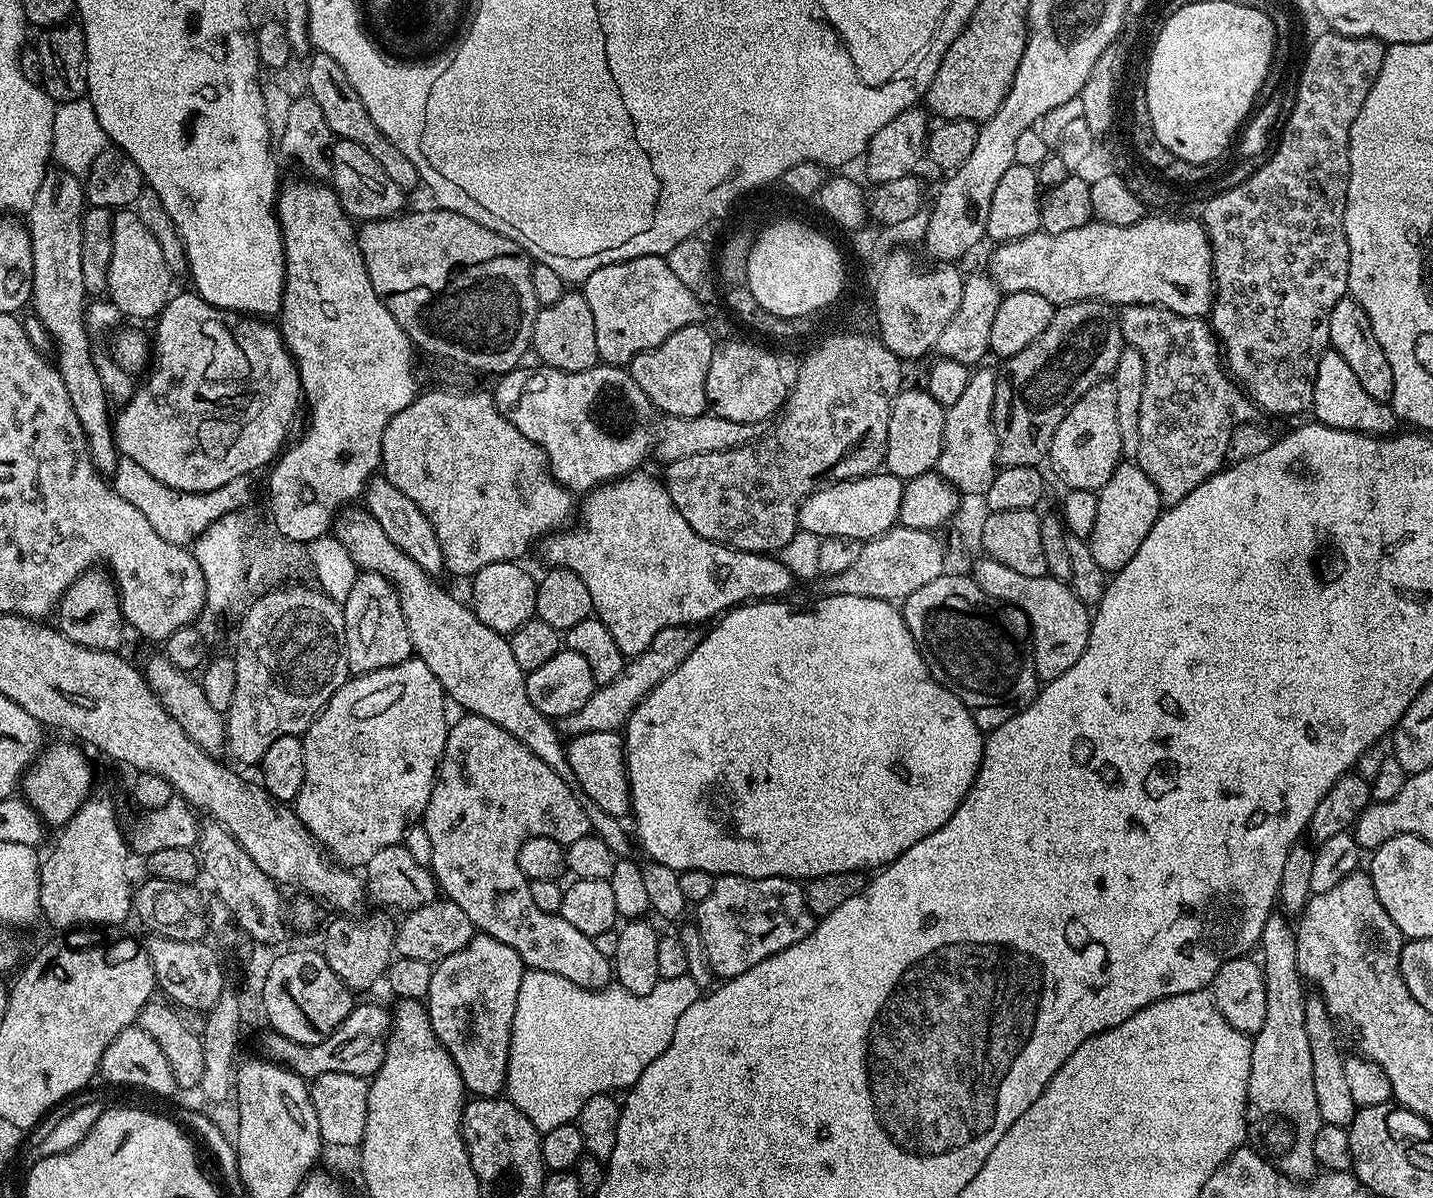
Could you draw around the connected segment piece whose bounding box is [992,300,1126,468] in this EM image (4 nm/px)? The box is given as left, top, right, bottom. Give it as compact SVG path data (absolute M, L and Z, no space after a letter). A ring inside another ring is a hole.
M1079 300L1073 304L1059 305L1054 318L1050 318L1050 326L1046 326L1046 330L1042 330L1042 334L1026 346L1026 350L1018 350L1018 354L1007 357L1003 361L1004 369L999 369L992 411L999 463L1006 468L1039 465L1039 460L1043 461L1048 455L1058 422L1066 418L1070 406L1074 406L1074 402L1078 402L1090 386L1111 377L1114 366L1118 366L1118 354L1122 354L1125 346L1120 317L1113 305L1102 300Z

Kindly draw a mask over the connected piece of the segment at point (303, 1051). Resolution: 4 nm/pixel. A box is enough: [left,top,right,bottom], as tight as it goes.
[260,1004,392,1082]

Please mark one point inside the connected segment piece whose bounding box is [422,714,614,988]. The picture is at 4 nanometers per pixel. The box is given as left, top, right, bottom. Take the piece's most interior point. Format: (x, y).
(492, 794)

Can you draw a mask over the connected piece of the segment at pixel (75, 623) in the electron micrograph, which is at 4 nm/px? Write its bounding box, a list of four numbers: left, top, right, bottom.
[58,566,126,651]

